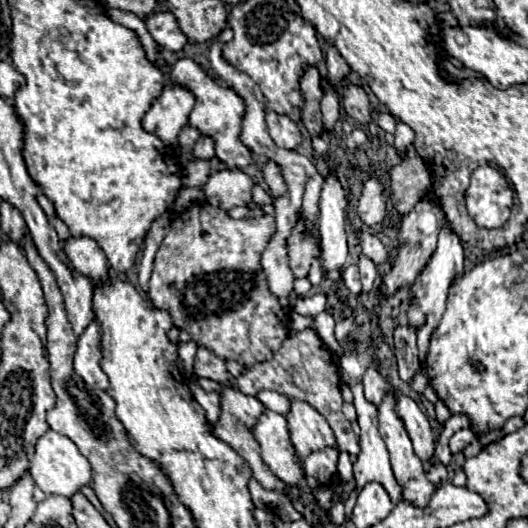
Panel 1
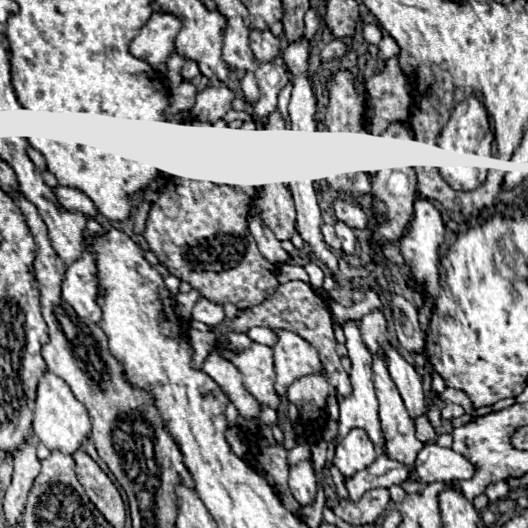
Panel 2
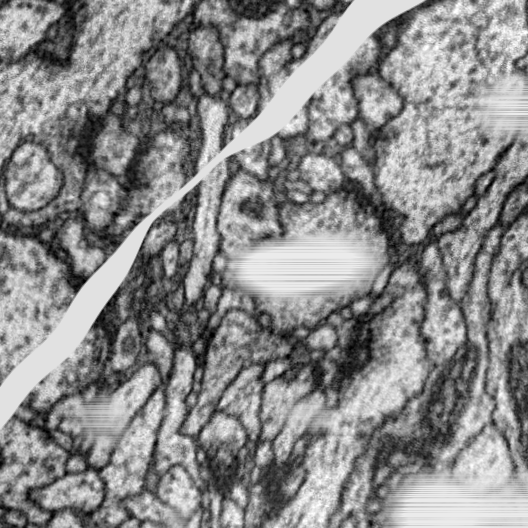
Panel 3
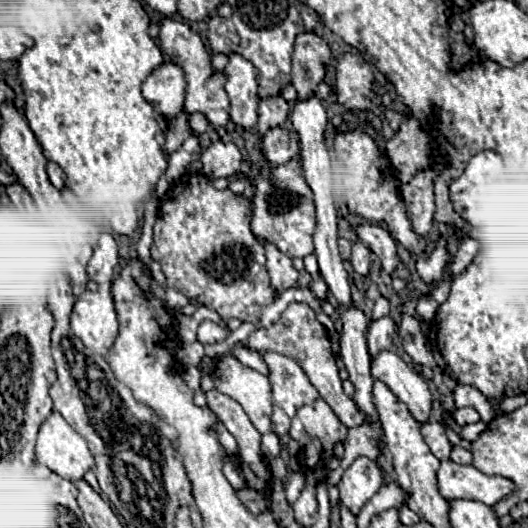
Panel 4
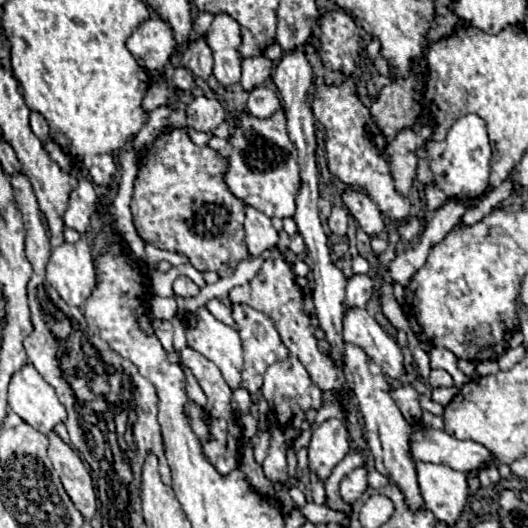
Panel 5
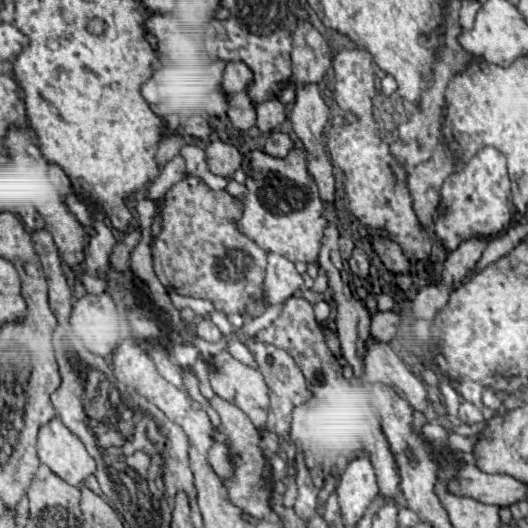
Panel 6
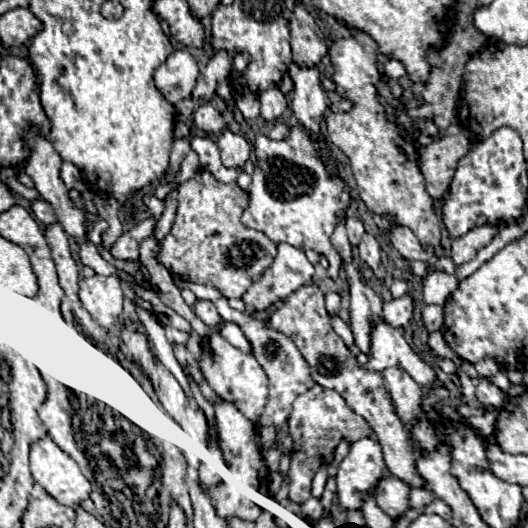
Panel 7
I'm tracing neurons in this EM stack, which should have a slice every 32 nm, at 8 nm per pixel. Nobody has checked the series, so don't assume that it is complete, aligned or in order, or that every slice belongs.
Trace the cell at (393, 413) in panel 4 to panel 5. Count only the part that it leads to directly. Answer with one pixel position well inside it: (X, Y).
(388, 433)

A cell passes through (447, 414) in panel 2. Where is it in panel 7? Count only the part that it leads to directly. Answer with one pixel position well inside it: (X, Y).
(489, 395)

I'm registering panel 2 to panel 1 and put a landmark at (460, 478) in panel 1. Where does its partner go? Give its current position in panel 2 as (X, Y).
(446, 442)

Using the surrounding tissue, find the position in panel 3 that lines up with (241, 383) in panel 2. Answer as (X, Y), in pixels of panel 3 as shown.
(288, 420)

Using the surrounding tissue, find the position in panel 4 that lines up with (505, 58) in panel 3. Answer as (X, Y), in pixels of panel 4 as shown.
(46, 37)

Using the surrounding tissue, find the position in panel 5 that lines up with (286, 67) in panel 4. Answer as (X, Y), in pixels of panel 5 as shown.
(272, 25)

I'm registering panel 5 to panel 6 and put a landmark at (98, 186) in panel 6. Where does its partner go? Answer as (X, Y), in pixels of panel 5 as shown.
(80, 137)

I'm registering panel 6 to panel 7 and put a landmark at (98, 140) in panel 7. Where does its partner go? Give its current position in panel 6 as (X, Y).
(84, 146)

